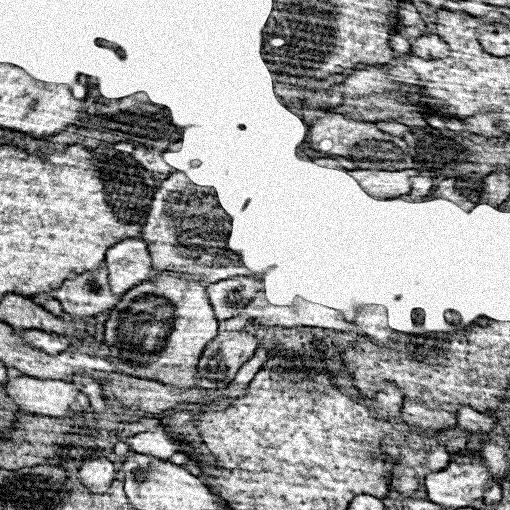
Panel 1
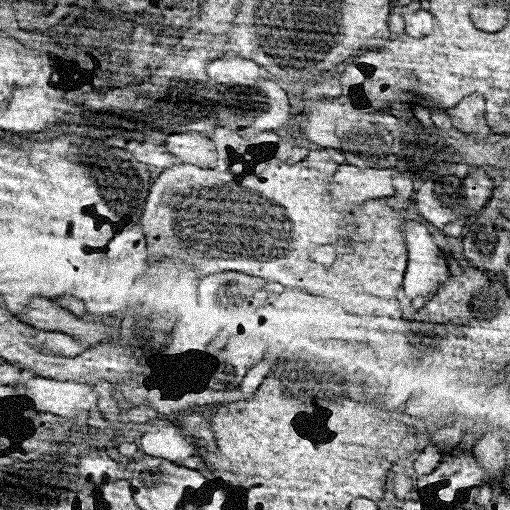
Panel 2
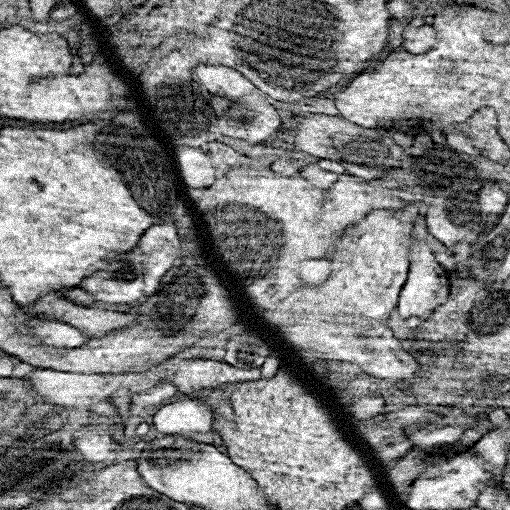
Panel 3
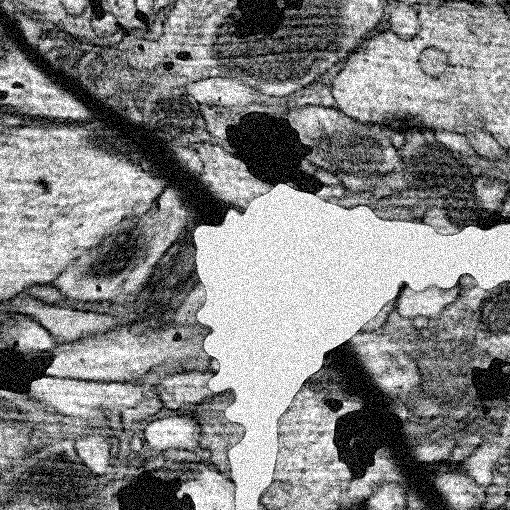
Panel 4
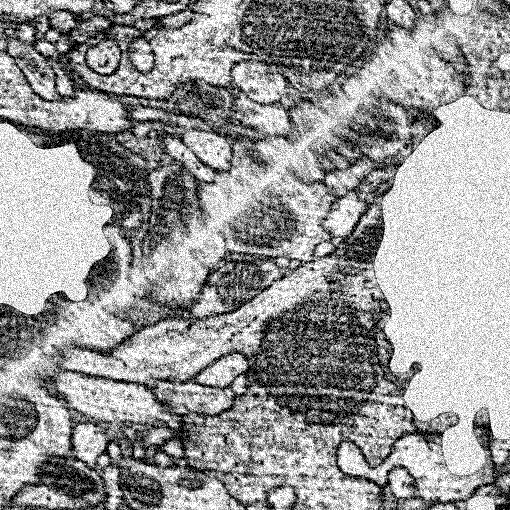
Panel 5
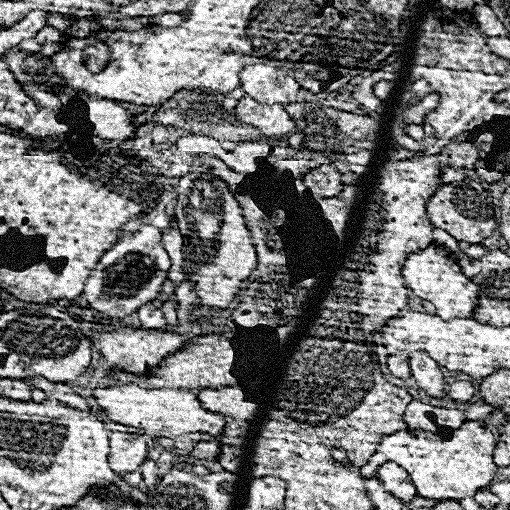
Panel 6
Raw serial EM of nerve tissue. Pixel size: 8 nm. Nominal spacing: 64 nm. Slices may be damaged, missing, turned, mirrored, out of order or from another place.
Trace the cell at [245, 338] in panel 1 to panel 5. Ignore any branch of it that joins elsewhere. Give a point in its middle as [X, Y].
[223, 373]

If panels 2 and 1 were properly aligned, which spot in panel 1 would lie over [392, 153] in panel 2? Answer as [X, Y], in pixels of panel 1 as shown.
[408, 156]

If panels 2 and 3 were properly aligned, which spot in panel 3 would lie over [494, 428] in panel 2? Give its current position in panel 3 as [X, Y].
[491, 433]

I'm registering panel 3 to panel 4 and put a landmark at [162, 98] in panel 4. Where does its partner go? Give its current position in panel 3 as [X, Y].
[169, 82]

